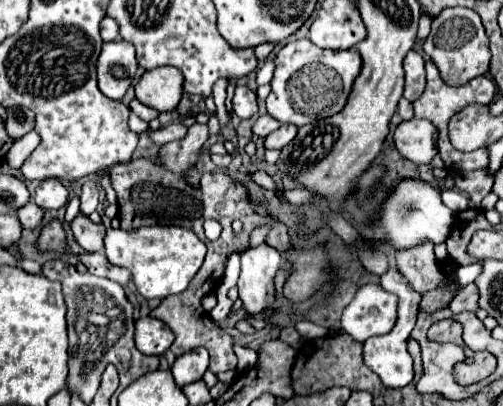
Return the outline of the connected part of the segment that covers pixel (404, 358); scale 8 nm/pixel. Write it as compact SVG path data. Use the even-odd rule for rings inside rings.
M390 267L388 273L384 273L380 277L380 285L388 291L388 293L394 293L400 297L400 303L398 303L398 319L396 319L396 325L390 333L386 335L378 335L378 337L370 337L364 341L364 363L382 379L382 383L390 389L400 389L400 387L406 387L412 377L414 377L414 369L412 369L412 357L406 349L406 341L416 325L416 315L418 315L418 305L420 305L420 295L408 285L408 281L404 281L404 277L394 269Z

